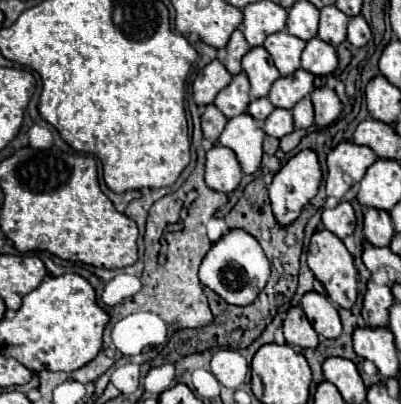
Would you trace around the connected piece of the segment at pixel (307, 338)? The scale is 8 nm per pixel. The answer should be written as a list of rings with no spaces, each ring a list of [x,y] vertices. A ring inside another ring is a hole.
[[[291,307],[287,313],[287,319],[283,323],[283,335],[289,345],[301,347],[301,349],[315,349],[319,345],[319,337],[307,317],[303,315],[301,307]]]

